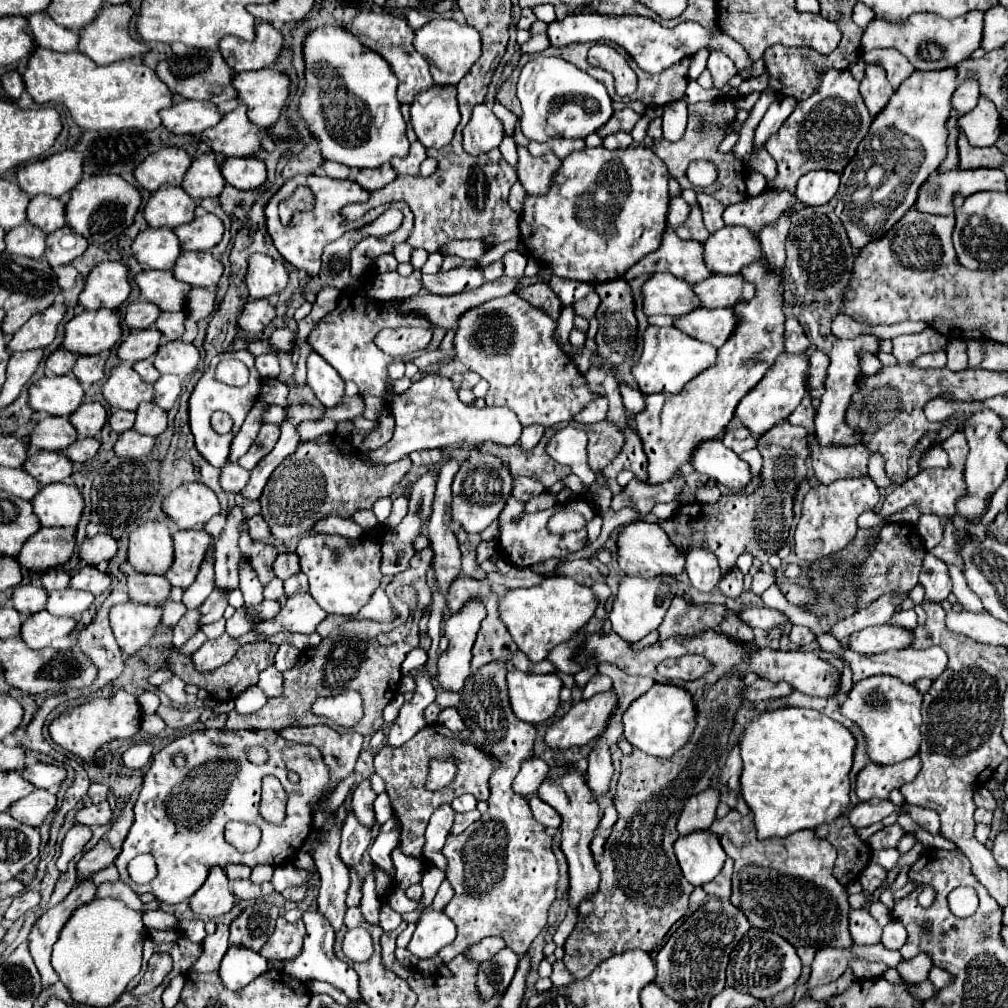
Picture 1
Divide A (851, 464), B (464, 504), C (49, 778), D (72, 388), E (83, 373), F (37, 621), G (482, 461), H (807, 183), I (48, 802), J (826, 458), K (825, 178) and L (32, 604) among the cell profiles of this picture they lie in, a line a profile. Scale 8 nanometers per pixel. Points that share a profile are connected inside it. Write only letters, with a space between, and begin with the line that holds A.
A J
B G
C
D
E
F
H K
I
L

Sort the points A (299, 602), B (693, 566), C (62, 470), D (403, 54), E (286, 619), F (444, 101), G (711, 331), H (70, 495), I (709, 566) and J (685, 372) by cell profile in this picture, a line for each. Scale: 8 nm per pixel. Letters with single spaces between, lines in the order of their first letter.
A E
B I
C
D
F
G
H
J

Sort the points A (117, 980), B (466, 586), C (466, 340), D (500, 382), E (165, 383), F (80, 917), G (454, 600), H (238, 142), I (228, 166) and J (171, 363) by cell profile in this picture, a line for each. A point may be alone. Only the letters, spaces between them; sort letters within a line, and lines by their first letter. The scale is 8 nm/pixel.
A F
B G
C D
E
H
I
J

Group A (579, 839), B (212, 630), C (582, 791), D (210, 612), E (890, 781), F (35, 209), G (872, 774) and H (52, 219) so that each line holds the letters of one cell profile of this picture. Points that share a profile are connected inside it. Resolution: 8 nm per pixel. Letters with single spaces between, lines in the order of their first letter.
A C
B
D
E G
F H

